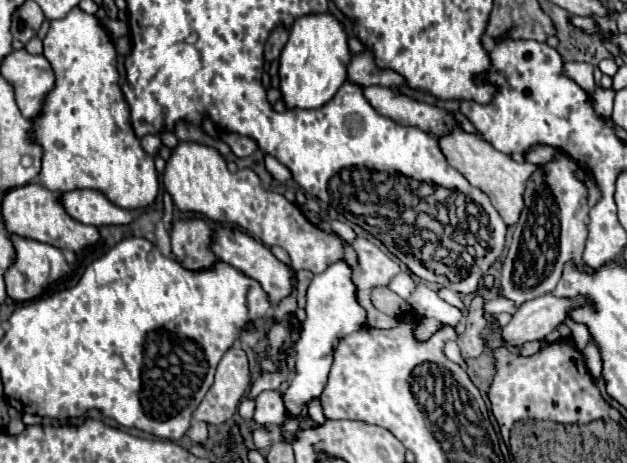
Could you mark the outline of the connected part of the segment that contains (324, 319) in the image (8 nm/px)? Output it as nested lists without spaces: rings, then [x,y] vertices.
[[[336,261],[324,273],[314,275],[314,279],[310,281],[310,287],[308,287],[306,299],[308,299],[306,321],[304,321],[302,335],[296,343],[296,353],[298,353],[296,355],[296,375],[290,381],[288,391],[284,393],[284,405],[286,405],[288,413],[292,415],[292,419],[288,423],[284,423],[284,427],[282,427],[282,431],[288,439],[298,429],[316,425],[308,419],[306,419],[306,423],[298,421],[302,407],[306,407],[306,401],[320,397],[320,393],[326,385],[326,379],[328,379],[334,349],[340,343],[340,339],[366,325],[366,309],[358,303],[358,287],[352,281],[352,269],[348,267],[346,261]]]

